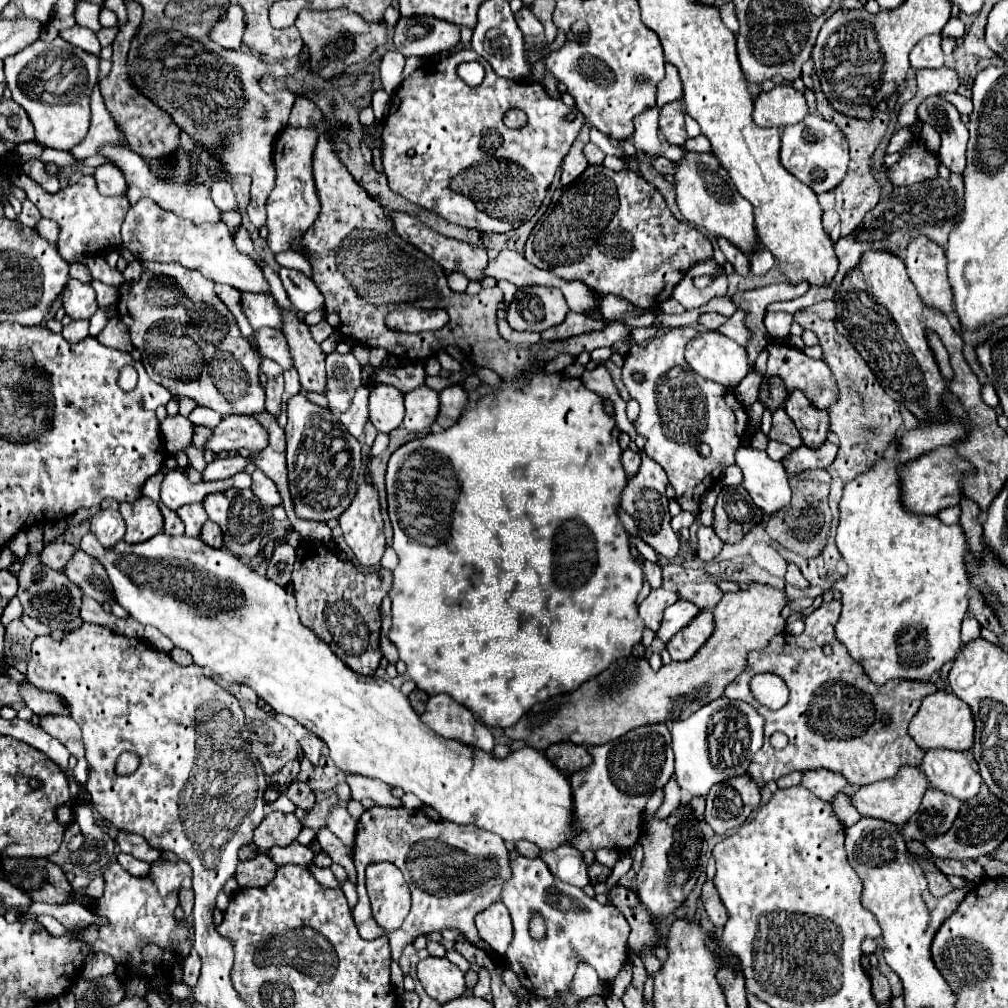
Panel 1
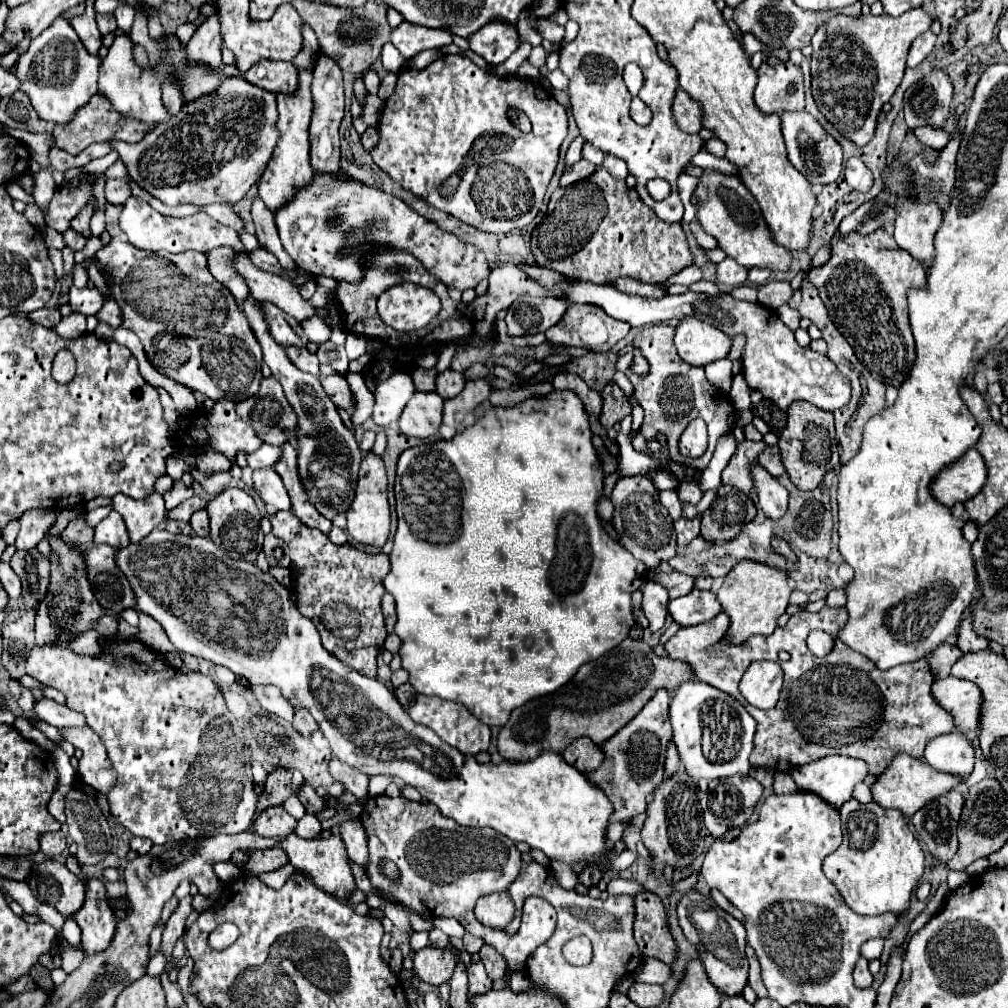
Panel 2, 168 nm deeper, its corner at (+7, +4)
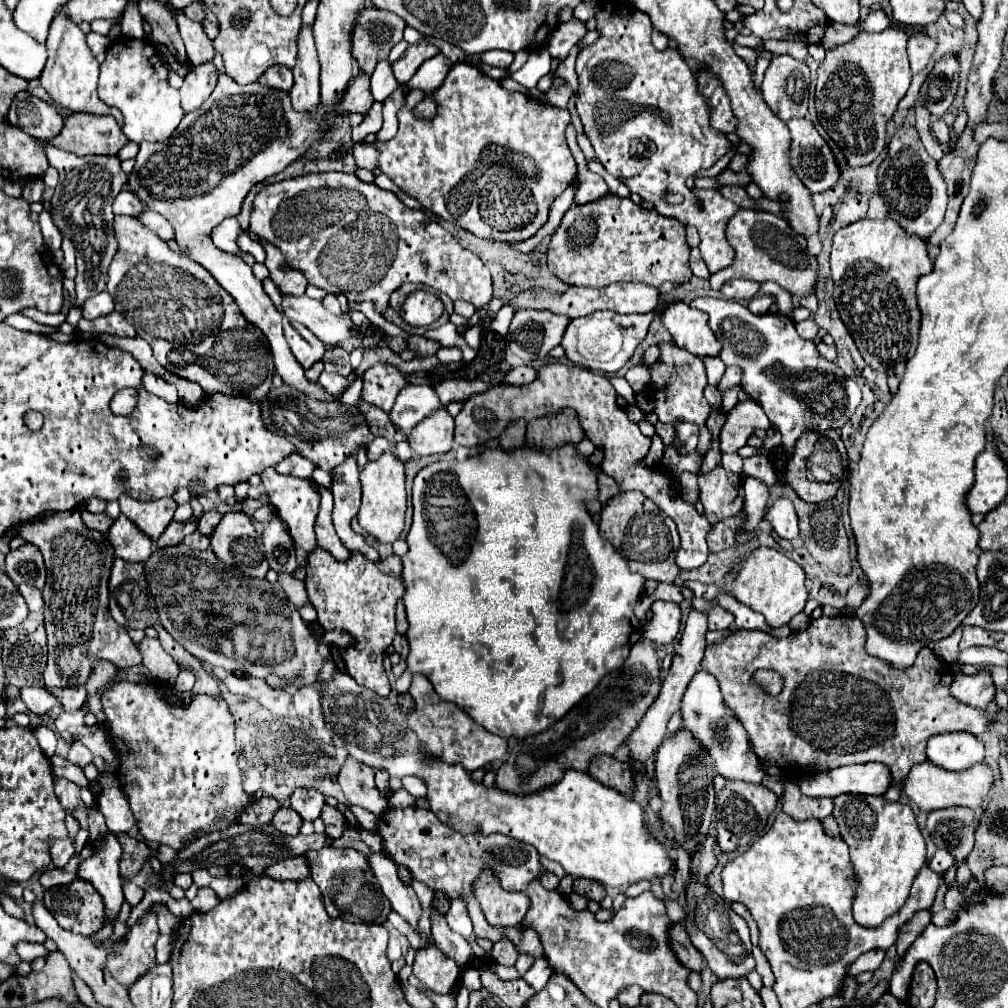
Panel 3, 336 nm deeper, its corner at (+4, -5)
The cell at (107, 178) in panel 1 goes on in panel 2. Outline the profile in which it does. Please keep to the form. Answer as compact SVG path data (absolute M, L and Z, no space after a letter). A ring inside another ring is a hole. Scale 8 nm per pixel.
M107 179L105 195L111 205L123 205L131 197L131 189L123 179Z

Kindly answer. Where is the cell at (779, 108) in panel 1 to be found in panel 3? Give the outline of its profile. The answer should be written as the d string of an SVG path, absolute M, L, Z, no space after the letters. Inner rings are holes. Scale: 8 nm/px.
M774 56L760 86L764 102L782 120L802 118L808 112L810 70L792 56Z

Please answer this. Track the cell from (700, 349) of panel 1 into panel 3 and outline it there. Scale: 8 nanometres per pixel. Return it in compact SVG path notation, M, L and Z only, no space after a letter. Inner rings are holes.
M674 302L662 312L662 324L672 334L674 344L694 356L714 358L722 352L722 344L710 330L708 318L702 310L690 308L684 302Z

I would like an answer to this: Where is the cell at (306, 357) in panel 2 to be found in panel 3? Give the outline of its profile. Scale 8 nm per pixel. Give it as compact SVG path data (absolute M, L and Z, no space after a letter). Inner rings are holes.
M322 370L320 372L320 376L318 376L318 384L326 390L326 392L330 392L330 394L334 394L334 396L338 396L338 394L342 394L344 392L344 388L346 388L346 378L344 376L338 376L338 374L328 374L326 370Z

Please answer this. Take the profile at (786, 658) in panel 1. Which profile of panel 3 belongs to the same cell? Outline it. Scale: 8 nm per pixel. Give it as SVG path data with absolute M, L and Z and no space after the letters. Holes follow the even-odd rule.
M820 616L812 620L806 630L792 632L788 638L774 638L762 630L728 630L726 638L706 646L700 670L714 674L718 680L724 702L740 716L752 740L752 750L770 776L778 774L780 778L796 778L798 774L826 772L846 764L880 762L890 768L892 786L896 786L902 784L910 766L926 762L926 742L930 736L946 732L970 732L980 736L986 730L988 718L984 712L952 698L948 692L954 678L952 666L940 662L932 650L922 648L912 668L896 672L890 664L868 656L864 642L866 632L856 616ZM760 668L770 668L784 676L784 690L780 696L768 696L766 700L766 696L752 684L752 674ZM896 678L898 684L902 684L900 692L884 686L886 682L894 684Z

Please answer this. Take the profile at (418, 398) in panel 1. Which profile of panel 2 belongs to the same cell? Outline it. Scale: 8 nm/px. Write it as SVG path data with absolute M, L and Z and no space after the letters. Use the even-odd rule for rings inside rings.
M415 393L403 409L399 429L407 437L431 439L439 433L443 419L443 399L437 393Z

